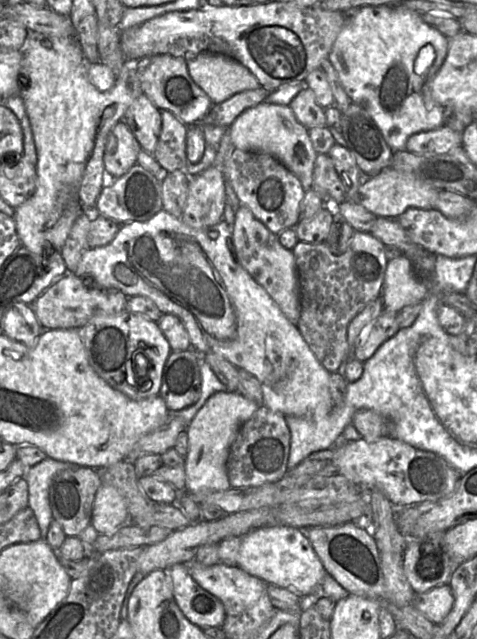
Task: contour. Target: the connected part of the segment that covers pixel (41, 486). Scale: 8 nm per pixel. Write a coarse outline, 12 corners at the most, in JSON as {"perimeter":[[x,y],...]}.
{"perimeter":[[46,457],[29,467],[28,506],[45,540],[51,521],[49,489],[69,463]]}

